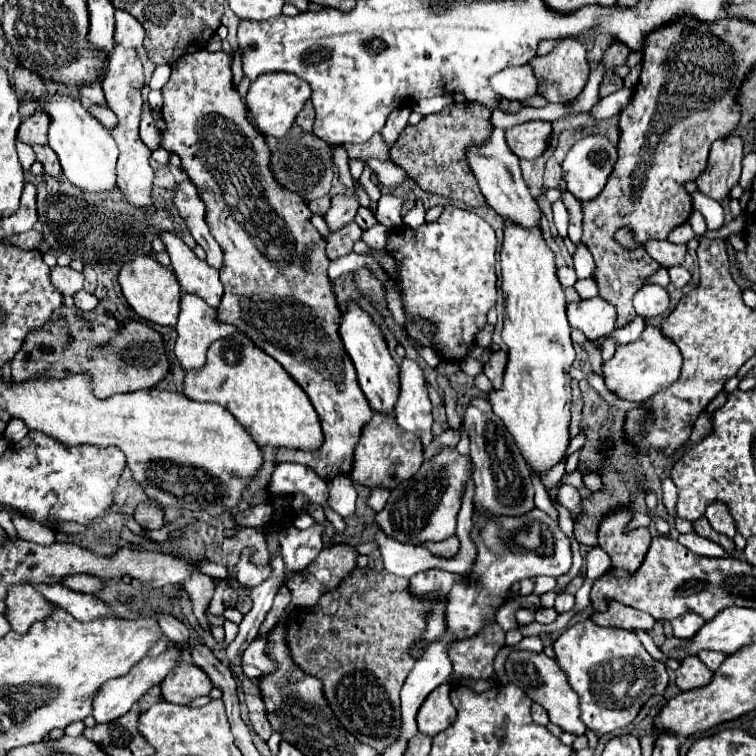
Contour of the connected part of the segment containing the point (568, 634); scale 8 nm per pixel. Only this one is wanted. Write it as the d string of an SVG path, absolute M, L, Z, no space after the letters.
M591 620L569 626L553 644L557 664L567 672L571 688L581 698L581 720L589 730L607 734L627 726L649 696L665 690L667 668L653 660L637 636L623 628L603 628Z

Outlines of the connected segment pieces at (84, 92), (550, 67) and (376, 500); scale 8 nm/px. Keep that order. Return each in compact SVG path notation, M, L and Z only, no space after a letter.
M91 84L91 86L81 86L81 96L85 100L85 104L97 104L97 106L105 106L107 108L107 100L103 96L103 90L101 90L101 84Z
M561 40L547 56L537 56L533 62L533 72L539 78L539 94L547 102L569 102L575 100L589 78L589 62L587 62L587 48L579 40Z
M373 490L371 492L371 496L369 496L369 506L373 508L373 510L377 510L377 512L381 512L381 508L385 508L385 504L387 504L387 500L389 500L389 492L387 490Z

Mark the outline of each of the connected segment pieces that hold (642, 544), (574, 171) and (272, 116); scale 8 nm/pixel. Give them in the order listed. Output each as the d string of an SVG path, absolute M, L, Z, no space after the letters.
M621 508L611 514L607 514L601 524L599 524L599 546L609 554L611 558L611 568L613 570L627 570L627 572L637 572L645 560L645 554L651 546L651 534L647 528L635 528L627 530L627 524L633 520L633 510L631 508Z
M605 136L579 140L563 160L563 180L567 190L581 202L593 200L603 192L617 160L617 148Z
M271 72L271 74L263 74L259 76L255 82L251 82L249 86L249 92L247 92L247 112L249 112L249 118L253 122L253 126L261 132L261 134L267 134L267 136L275 136L275 138L283 138L299 110L303 108L303 104L307 102L307 98L311 96L311 88L307 82L299 80L295 74L285 74L285 72Z

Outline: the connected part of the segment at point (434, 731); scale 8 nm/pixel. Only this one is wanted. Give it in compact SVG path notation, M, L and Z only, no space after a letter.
M441 684L427 696L427 700L421 704L417 714L417 726L423 736L437 736L445 728L449 728L455 722L455 708L449 702L449 690L447 684Z

